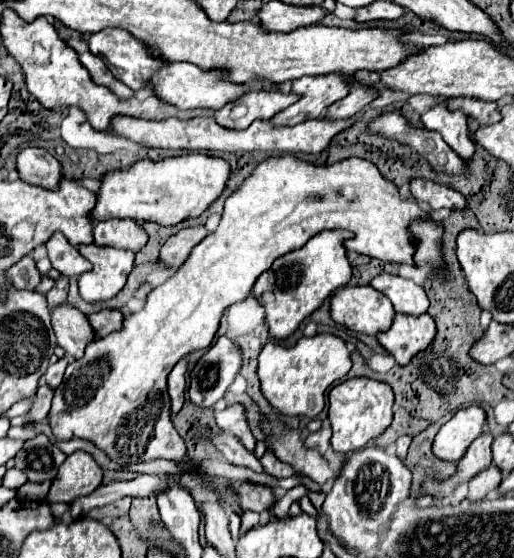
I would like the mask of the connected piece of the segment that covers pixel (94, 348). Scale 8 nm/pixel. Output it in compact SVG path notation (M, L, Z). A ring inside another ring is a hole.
M290 154L266 158L256 166L256 170L252 170L242 186L228 196L218 228L192 250L192 254L172 278L168 278L162 286L154 288L148 294L144 308L126 316L118 332L90 342L86 346L86 354L68 364L62 384L54 390L54 400L48 414L48 424L54 436L58 440L90 440L100 450L104 450L112 462L120 466L156 458L172 460L176 464L188 464L184 462L186 444L178 436L170 420L166 378L180 358L212 344L212 338L220 326L222 312L234 302L246 300L256 278L266 272L276 258L302 248L312 236L316 236L316 232L322 230L350 230L354 232L354 238L346 240L348 250L382 262L416 266L416 250L412 244L410 224L424 218L428 218L428 212L412 196L400 198L398 188L388 182L368 160L346 158L332 166L314 166Z

